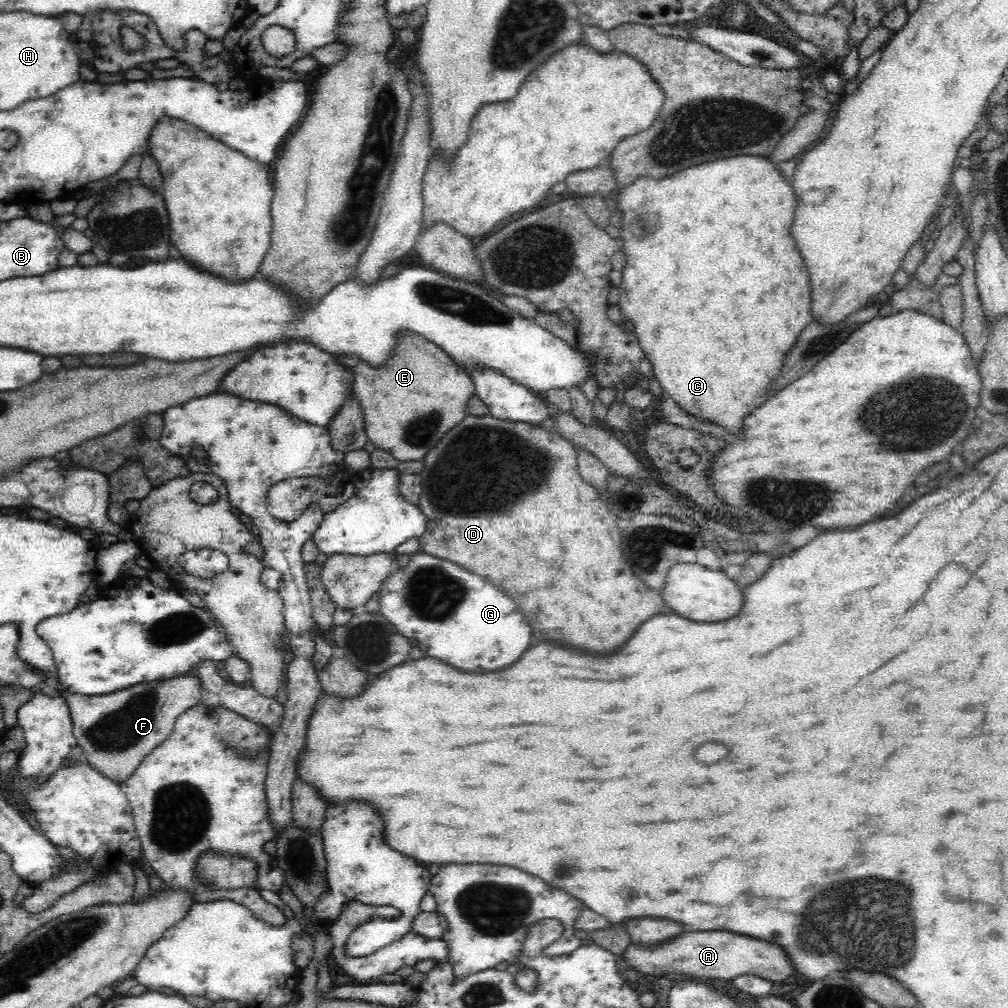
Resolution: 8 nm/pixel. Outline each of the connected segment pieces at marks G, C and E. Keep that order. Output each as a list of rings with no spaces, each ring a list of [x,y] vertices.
[[[418,554],[395,567],[379,588],[378,609],[400,634],[416,638],[428,656],[466,672],[494,672],[516,662],[530,646],[530,624],[510,596],[448,559]]]
[[[740,155],[737,157],[727,159],[714,159],[714,162],[700,163],[700,166],[688,167],[682,171],[678,171],[672,175],[664,177],[664,180],[653,179],[652,177],[638,177],[631,185],[626,185],[626,188],[618,190],[618,208],[624,214],[622,220],[622,238],[623,250],[626,252],[626,266],[622,270],[623,281],[619,286],[619,310],[625,316],[629,330],[637,337],[642,350],[646,353],[649,361],[653,366],[653,373],[655,379],[658,380],[660,386],[663,388],[664,393],[672,397],[684,411],[690,416],[702,420],[702,422],[709,422],[716,426],[726,428],[730,434],[736,434],[736,430],[740,430],[740,422],[744,422],[744,418],[752,412],[752,406],[760,406],[760,402],[766,402],[768,398],[756,398],[756,394],[760,394],[760,390],[764,390],[764,386],[768,386],[768,378],[772,378],[772,374],[776,374],[776,370],[780,370],[780,362],[784,362],[784,350],[788,350],[788,346],[792,346],[792,342],[796,342],[796,338],[800,336],[800,332],[804,330],[804,326],[808,326],[808,306],[811,306],[811,285],[808,282],[808,269],[798,248],[794,246],[795,242],[792,240],[790,234],[790,226],[792,218],[795,216],[796,197],[790,183],[778,173],[776,164],[768,161],[766,156],[757,157],[756,155]]]
[[[410,332],[400,336],[394,358],[386,366],[372,368],[358,360],[353,370],[352,390],[364,414],[367,440],[400,462],[422,460],[464,418],[466,402],[474,394],[474,383],[466,371],[456,368],[438,346]]]

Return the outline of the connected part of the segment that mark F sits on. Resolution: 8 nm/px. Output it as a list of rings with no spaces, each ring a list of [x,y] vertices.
[[[190,670],[184,676],[139,684],[128,690],[106,694],[104,698],[84,698],[60,689],[61,697],[68,698],[66,703],[72,702],[74,736],[78,746],[82,746],[88,762],[106,776],[120,782],[124,782],[136,770],[146,754],[150,754],[162,740],[166,740],[176,718],[184,714],[188,706],[193,707],[200,702],[203,689],[195,670]]]

